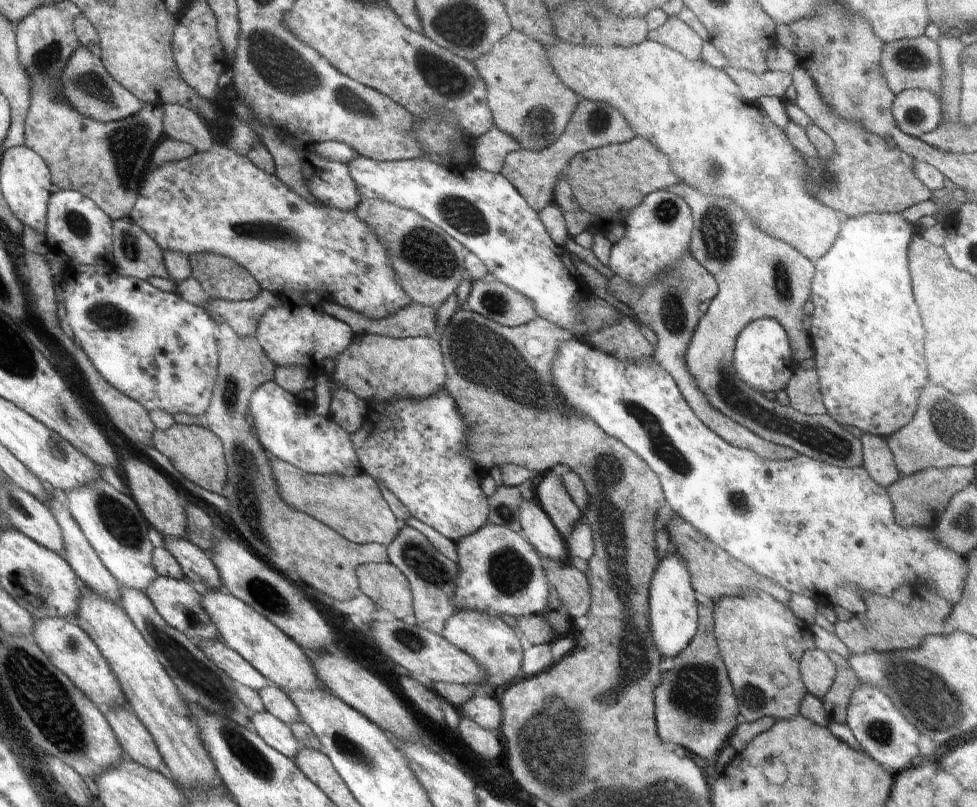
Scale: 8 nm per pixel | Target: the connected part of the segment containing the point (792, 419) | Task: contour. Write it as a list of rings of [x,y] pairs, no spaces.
[[[682,183],[667,189],[682,197],[691,208],[693,231],[689,250],[716,279],[719,290],[696,325],[685,352],[686,366],[698,388],[715,409],[764,440],[829,465],[862,467],[861,440],[832,420],[828,413],[810,416],[791,406],[782,406],[744,384],[733,369],[735,342],[740,331],[750,322],[763,318],[777,320],[784,327],[790,339],[791,356],[797,365],[815,355],[809,332],[802,323],[804,306],[811,295],[815,263],[791,244],[759,229],[753,218],[732,199],[706,196]]]

